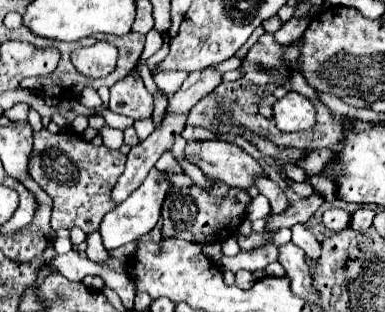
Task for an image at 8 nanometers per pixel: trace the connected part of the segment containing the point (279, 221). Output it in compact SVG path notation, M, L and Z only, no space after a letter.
M313 193L307 199L301 199L301 201L293 203L291 209L287 209L287 213L273 215L273 219L267 225L267 229L279 229L279 227L291 227L295 223L305 223L315 215L315 211L321 207L321 203L325 203L323 195L321 193Z

